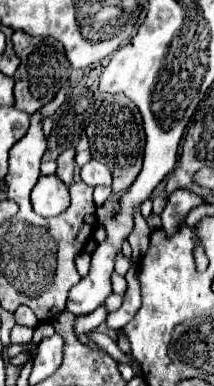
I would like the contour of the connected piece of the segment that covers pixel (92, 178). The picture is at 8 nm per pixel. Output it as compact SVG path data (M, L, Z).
M90 160L88 164L84 164L82 170L80 170L80 178L82 178L82 182L86 182L92 188L96 188L96 186L110 186L112 184L110 170L98 160Z

